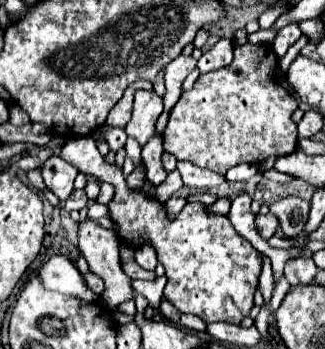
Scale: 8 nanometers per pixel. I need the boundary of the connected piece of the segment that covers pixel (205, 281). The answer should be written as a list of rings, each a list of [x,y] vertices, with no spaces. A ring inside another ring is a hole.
[[[91,135],[69,139],[65,151],[59,155],[81,173],[115,187],[115,195],[107,207],[117,227],[117,237],[133,251],[143,245],[151,245],[157,251],[157,259],[165,267],[167,277],[165,299],[171,301],[171,305],[181,313],[201,317],[205,323],[225,321],[239,325],[243,317],[249,315],[261,273],[261,253],[233,229],[227,217],[211,213],[203,203],[187,203],[175,219],[169,219],[163,203],[141,189],[127,187],[123,171],[103,159]]]

